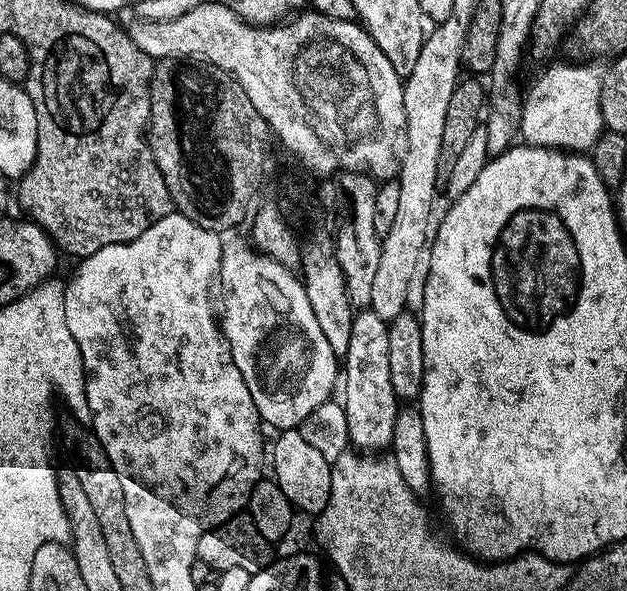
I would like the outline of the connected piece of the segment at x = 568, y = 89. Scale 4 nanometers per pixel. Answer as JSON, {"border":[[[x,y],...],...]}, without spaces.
{"border":[[[553,64],[523,96],[520,139],[540,148],[588,153],[597,145],[605,128],[599,108],[602,69],[593,64]]]}

